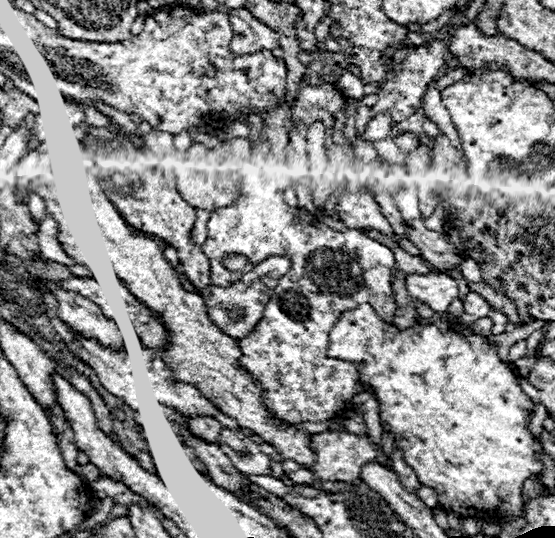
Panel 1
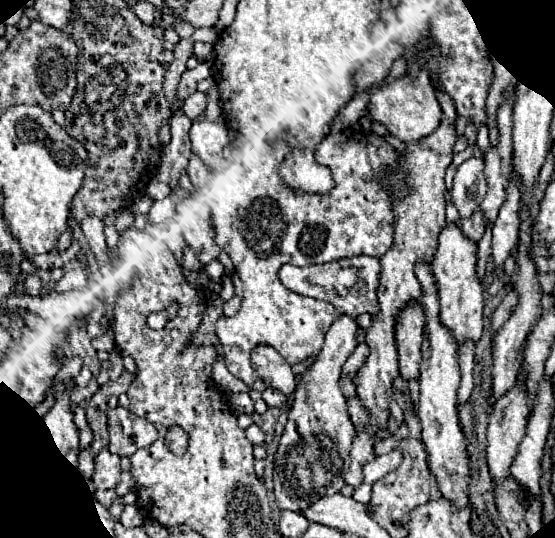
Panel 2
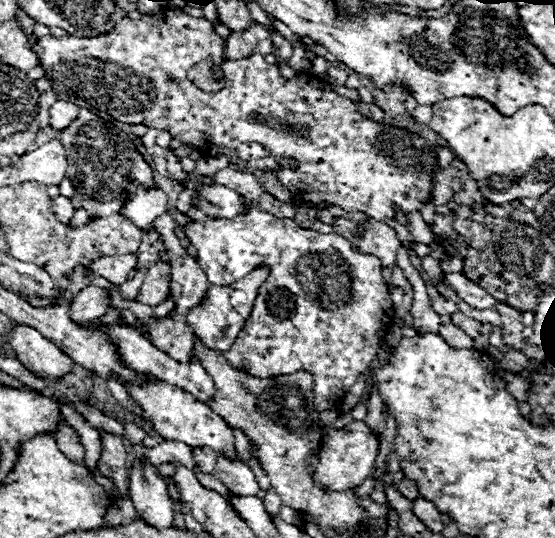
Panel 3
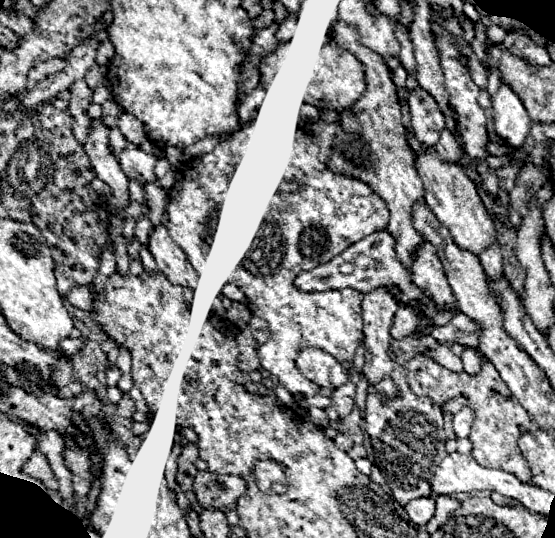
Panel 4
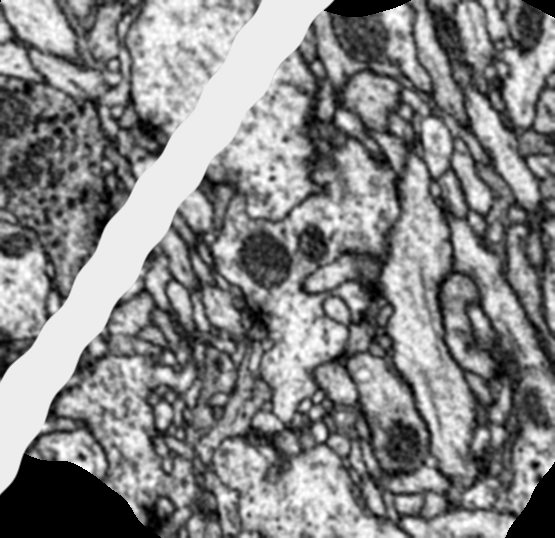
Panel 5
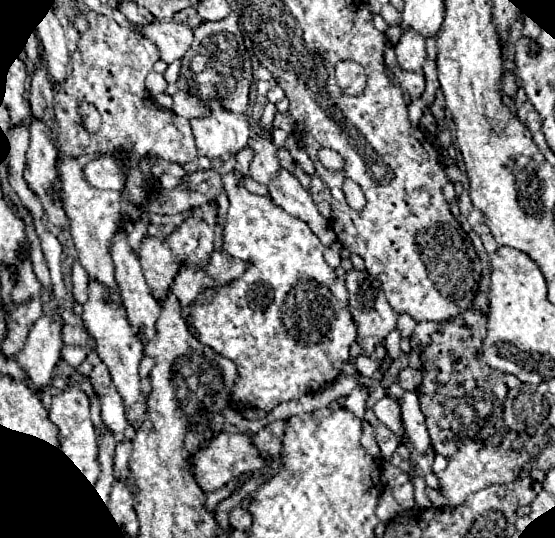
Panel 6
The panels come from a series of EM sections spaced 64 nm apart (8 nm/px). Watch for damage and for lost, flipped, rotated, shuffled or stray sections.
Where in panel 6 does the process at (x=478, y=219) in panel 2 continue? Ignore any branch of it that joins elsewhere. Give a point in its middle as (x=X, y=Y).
(x=100, y=383)

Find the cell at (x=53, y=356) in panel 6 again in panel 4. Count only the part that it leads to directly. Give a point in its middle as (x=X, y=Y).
(x=511, y=123)

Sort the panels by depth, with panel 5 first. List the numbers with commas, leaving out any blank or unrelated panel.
5, 1, 2, 4, 3, 6

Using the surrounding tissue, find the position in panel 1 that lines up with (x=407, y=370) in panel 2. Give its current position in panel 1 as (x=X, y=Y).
(x=131, y=302)

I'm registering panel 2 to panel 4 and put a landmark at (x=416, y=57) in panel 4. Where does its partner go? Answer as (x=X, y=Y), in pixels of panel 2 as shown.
(x=491, y=125)

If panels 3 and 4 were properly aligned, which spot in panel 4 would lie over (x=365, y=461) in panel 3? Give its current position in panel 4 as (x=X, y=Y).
(x=273, y=54)

